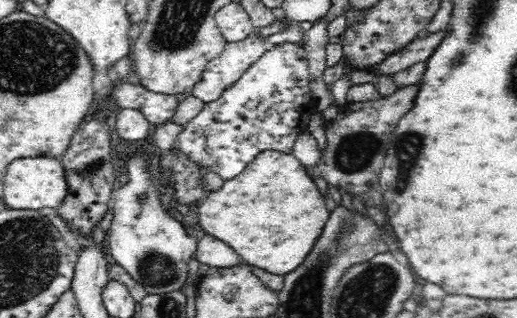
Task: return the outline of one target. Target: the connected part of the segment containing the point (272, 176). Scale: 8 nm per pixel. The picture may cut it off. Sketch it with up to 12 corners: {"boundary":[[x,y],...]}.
{"boundary":[[259,153],[199,206],[204,234],[286,275],[330,213],[309,170]]}

